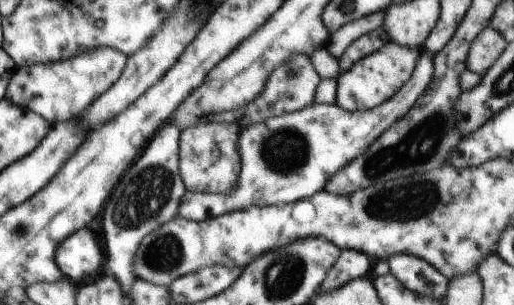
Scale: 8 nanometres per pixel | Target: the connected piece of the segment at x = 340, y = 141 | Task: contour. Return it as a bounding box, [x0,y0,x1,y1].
[178,49,432,222]

